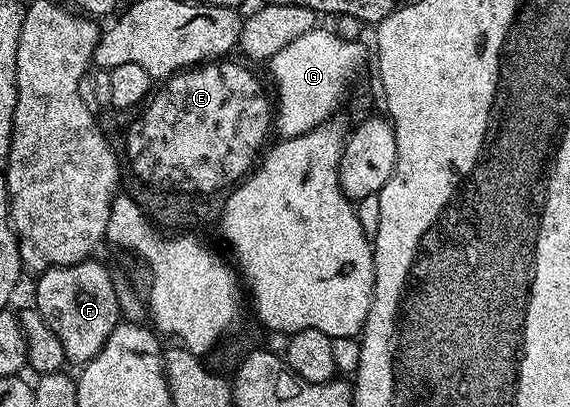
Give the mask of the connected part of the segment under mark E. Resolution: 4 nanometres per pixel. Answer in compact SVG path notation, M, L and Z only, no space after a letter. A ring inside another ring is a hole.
M206 62L175 72L131 122L126 132L126 156L143 185L183 194L206 194L202 192L218 192L237 185L255 167L263 151L262 143L272 132L272 100L266 97L261 82L245 68L245 63L222 63L226 62Z

